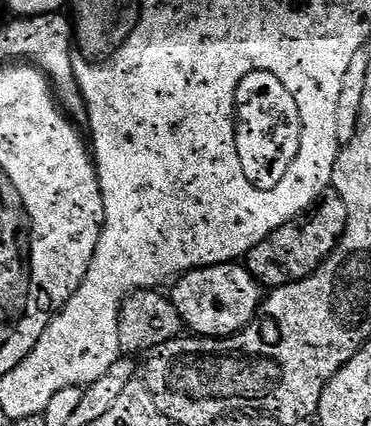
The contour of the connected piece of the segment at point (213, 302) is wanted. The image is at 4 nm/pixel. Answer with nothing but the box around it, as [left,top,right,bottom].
[170,261,262,338]

